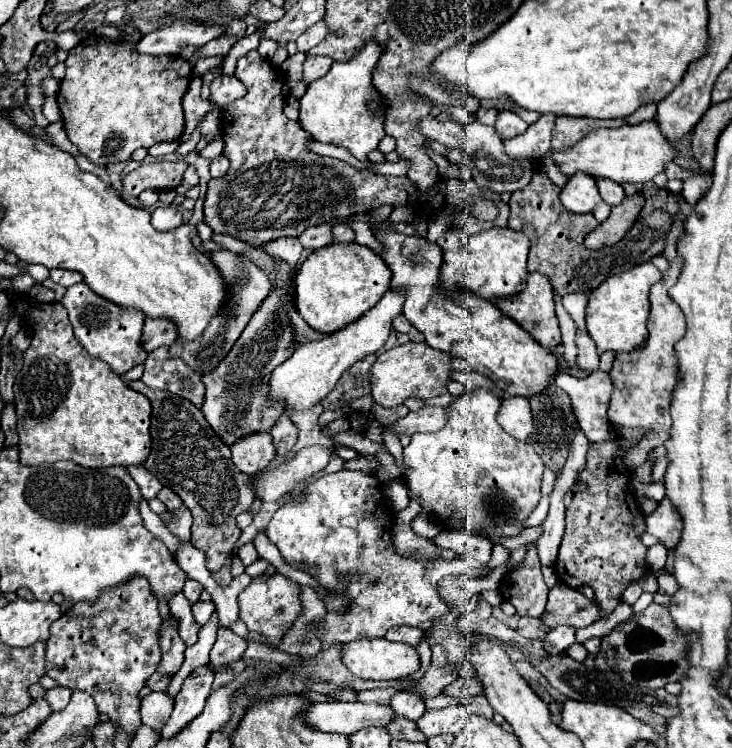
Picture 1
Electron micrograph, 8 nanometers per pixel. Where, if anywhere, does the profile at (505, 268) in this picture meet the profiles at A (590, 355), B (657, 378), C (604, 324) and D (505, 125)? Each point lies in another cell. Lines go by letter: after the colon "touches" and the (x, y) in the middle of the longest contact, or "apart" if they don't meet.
A: apart
B: apart
C: apart
D: apart

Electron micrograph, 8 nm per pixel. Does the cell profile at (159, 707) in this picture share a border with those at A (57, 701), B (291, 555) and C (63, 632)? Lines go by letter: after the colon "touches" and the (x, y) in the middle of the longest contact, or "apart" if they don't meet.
A: apart
B: apart
C: touches (139, 711)

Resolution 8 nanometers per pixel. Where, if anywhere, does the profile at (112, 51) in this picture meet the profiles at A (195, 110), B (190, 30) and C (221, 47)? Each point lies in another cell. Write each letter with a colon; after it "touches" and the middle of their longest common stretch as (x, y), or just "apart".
A: touches (183, 110)
B: touches (150, 54)
C: touches (189, 64)

